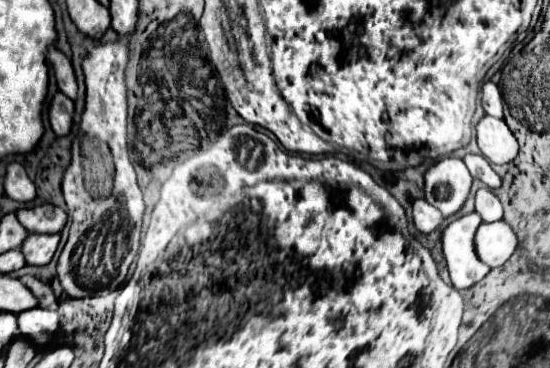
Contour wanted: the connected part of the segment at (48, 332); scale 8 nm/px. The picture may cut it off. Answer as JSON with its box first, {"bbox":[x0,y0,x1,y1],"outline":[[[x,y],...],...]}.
{"bbox":[17,308,61,346],"outline":[[[43,308],[19,312],[17,322],[19,322],[21,334],[29,336],[39,346],[45,346],[47,342],[51,342],[61,330],[59,314],[53,310],[43,310]]]}

